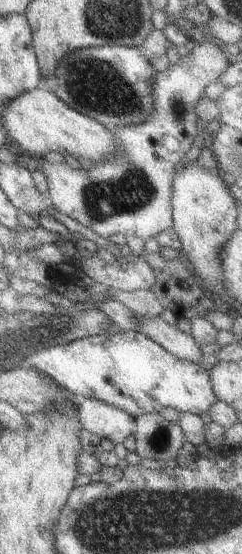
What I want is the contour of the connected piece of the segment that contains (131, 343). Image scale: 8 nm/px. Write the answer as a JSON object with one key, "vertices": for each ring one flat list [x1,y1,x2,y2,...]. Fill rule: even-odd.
{"vertices":[[116,331,115,333,100,333,81,339,55,344,55,346,43,346,33,353,23,356,25,366,31,367,38,372,44,373,64,390,81,397,93,398,106,404,111,404,127,414,131,414,135,420,144,413,158,413,163,408,171,407,178,412,189,412,200,415,207,412,209,406,215,402,215,394,209,384,209,372,201,365,191,364,177,360,169,352,163,350,150,340,136,331]]}

